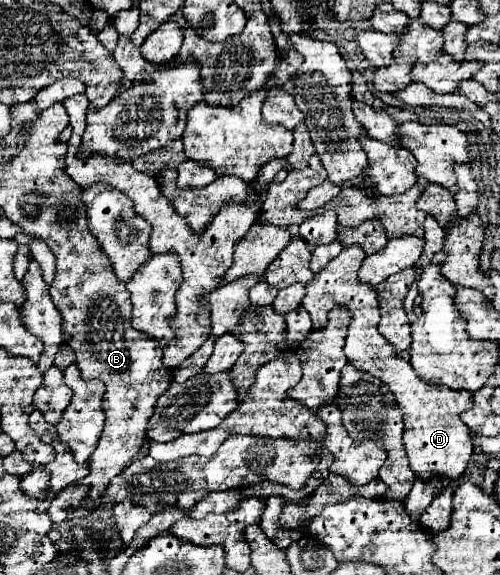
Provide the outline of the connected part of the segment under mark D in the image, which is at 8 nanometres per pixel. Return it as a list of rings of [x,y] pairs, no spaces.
[[[351,245],[343,249],[335,259],[327,263],[327,267],[307,283],[307,295],[303,297],[301,305],[309,311],[312,320],[312,329],[323,328],[328,322],[328,313],[335,305],[343,305],[351,311],[353,321],[349,327],[349,341],[345,347],[345,355],[349,363],[353,363],[355,369],[367,371],[381,379],[389,391],[395,397],[395,403],[403,411],[403,445],[411,463],[413,473],[417,473],[419,479],[431,479],[433,475],[441,475],[443,479],[457,479],[467,469],[469,457],[473,453],[473,443],[469,429],[459,419],[463,411],[467,411],[473,405],[473,393],[469,391],[453,391],[443,385],[429,385],[425,383],[411,363],[385,341],[385,337],[379,335],[377,323],[379,323],[379,299],[375,287],[369,287],[367,283],[361,283],[357,277],[357,271],[365,259],[365,253],[361,247]]]

